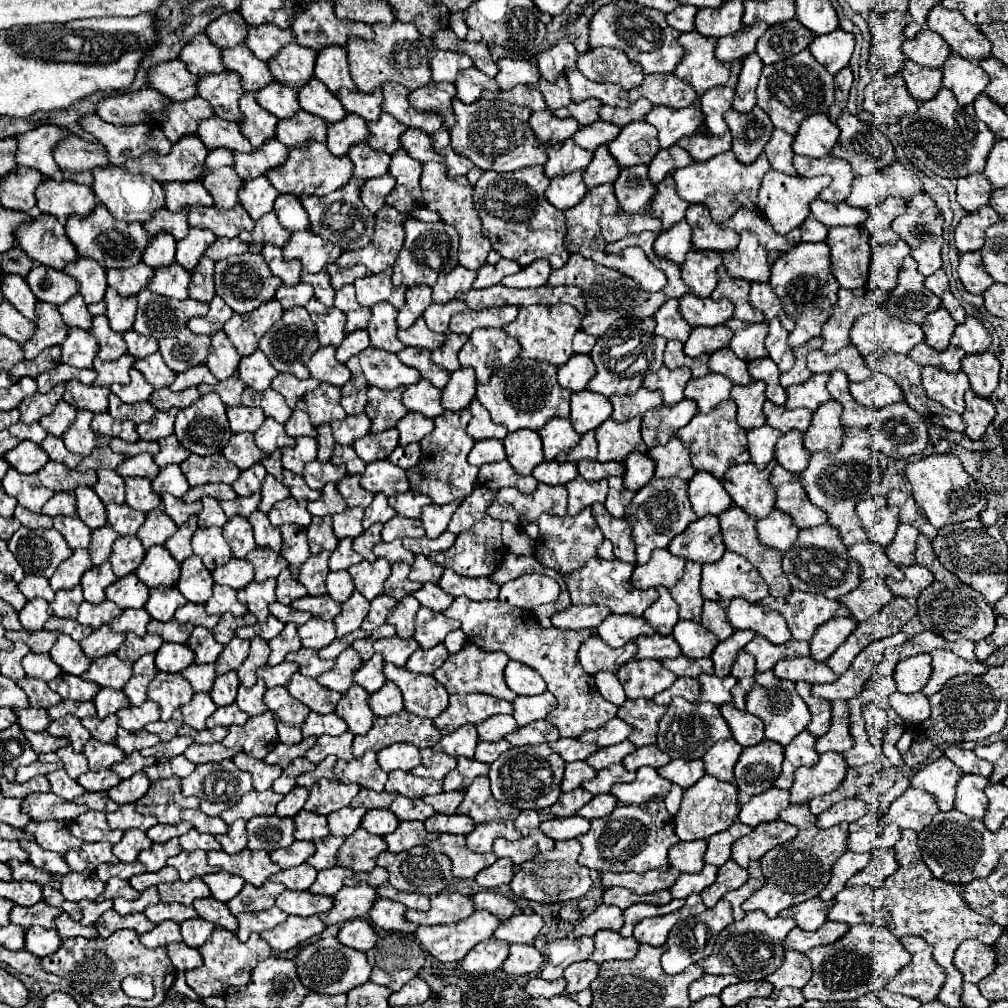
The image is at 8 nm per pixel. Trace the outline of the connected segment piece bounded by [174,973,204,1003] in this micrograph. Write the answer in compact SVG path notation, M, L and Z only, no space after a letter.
M178 973L178 975L176 975L176 981L174 981L174 991L176 991L176 993L182 993L182 995L186 995L186 997L194 999L194 1001L202 1001L202 1003L204 1003L204 997L196 995L196 993L194 993L194 991L186 985L186 981L184 981L184 973Z

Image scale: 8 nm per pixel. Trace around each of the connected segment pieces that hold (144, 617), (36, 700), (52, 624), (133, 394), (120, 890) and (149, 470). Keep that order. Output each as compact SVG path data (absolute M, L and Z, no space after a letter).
M130 609L130 611L124 611L118 619L114 619L114 623L110 623L110 629L114 633L134 633L138 637L146 635L146 625L150 623L150 615L144 611L144 609Z
M20 679L16 683L30 699L30 707L42 707L42 709L48 709L52 705L58 705L62 701L62 697L54 691L50 691L50 687L38 679Z
M50 617L46 623L48 631L58 631L58 633L66 633L70 635L74 641L82 641L84 637L88 637L92 633L92 627L82 627L78 621L74 619L58 619L58 617Z
M130 371L130 383L128 385L110 385L112 393L118 395L124 403L140 403L140 401L148 401L152 395L152 387L150 383L146 383L146 379L142 379L142 375L138 371Z
M110 879L106 883L106 889L104 893L98 897L100 901L102 899L116 899L116 897L124 897L124 899L138 899L138 891L130 887L128 881L122 881L122 879Z
M136 455L136 457L126 459L116 471L124 479L126 477L144 477L144 479L154 481L154 477L158 475L160 467L154 463L152 455Z

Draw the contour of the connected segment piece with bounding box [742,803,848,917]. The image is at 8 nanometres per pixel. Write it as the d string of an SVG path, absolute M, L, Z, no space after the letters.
M808 803L802 805L790 805L780 813L780 819L796 825L798 835L774 849L770 849L762 859L760 867L764 877L768 879L760 891L756 891L746 903L742 903L742 909L748 911L764 911L768 917L778 917L782 909L788 909L792 905L798 905L802 901L808 901L812 897L818 897L820 891L830 881L830 869L838 857L842 857L848 851L848 825L840 823L830 829L818 829L816 817L810 813Z

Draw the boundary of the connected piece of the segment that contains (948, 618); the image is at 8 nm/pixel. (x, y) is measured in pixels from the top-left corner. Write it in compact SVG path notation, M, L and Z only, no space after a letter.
M920 535L918 541L916 541L916 563L918 565L928 565L928 569L934 573L934 583L922 591L922 595L918 597L918 615L920 615L920 621L922 625L944 637L946 641L958 641L958 639L970 639L970 641L980 641L980 639L986 639L992 631L994 631L994 621L996 621L996 615L992 611L992 607L984 601L984 597L966 587L964 585L964 593L958 593L956 591L960 589L960 579L950 575L936 559L932 547L930 547L930 541Z

